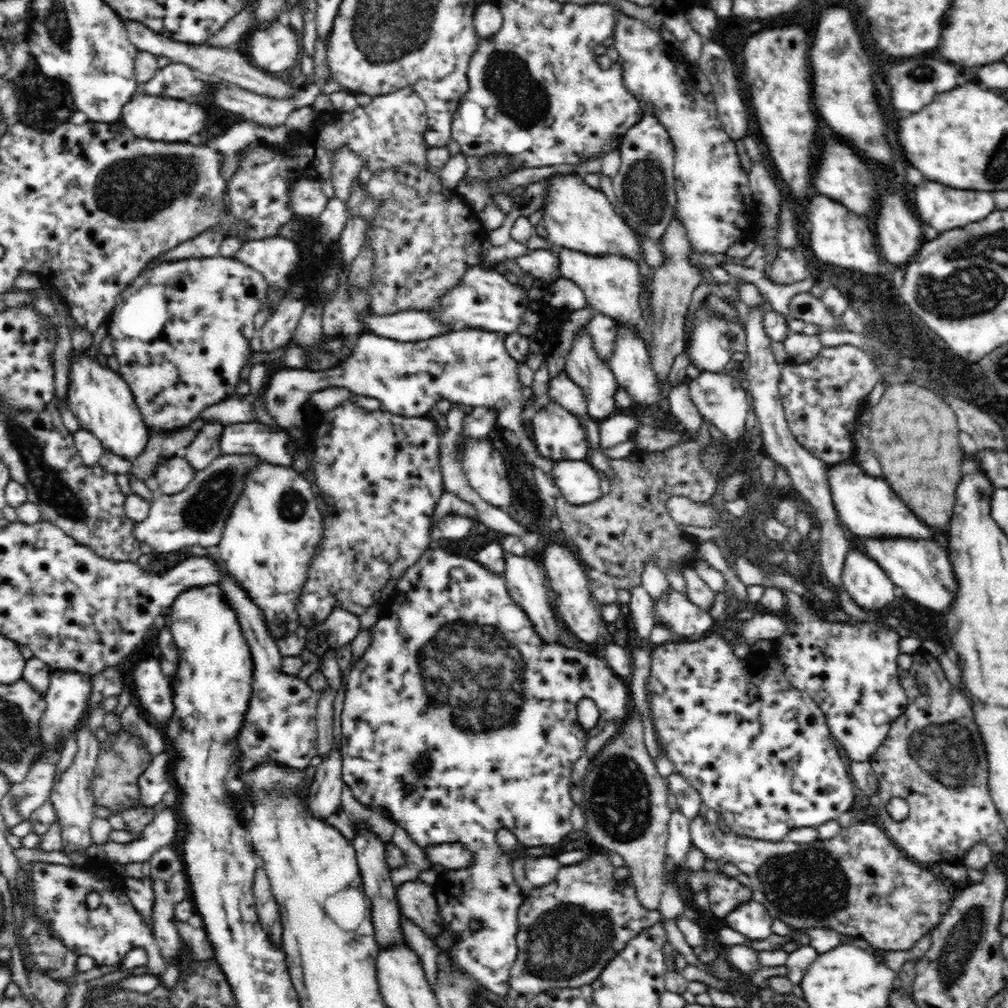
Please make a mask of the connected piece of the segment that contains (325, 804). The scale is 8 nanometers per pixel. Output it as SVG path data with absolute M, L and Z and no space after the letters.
M330 750L328 756L322 756L322 762L317 766L308 804L306 810L308 814L315 818L328 818L330 814L337 812L341 805L343 760L341 751Z

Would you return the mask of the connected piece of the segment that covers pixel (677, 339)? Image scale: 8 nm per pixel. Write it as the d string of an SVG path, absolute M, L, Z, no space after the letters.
M672 217L668 228L664 230L664 234L660 238L660 250L668 259L663 265L652 269L651 304L655 325L652 328L649 356L652 370L658 375L660 385L668 378L676 356L685 350L684 320L686 312L690 306L690 300L692 300L692 291L703 282L698 266L692 265L688 260L691 244L687 239L684 226L675 217Z

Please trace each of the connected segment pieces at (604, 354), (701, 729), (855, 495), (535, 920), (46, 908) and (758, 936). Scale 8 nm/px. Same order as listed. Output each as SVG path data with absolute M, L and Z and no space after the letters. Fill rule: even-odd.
M596 314L590 319L587 329L593 338L593 347L598 356L605 362L610 361L618 342L616 322L604 314Z
M710 634L704 640L698 642L680 642L680 644L658 644L658 648L651 652L649 676L646 680L648 698L650 698L651 719L654 722L657 742L660 748L666 750L668 759L672 762L676 772L682 774L691 783L692 788L701 796L701 802L707 808L721 815L722 822L730 827L732 833L741 837L752 839L767 839L768 841L782 841L787 834L795 828L817 827L829 820L837 820L840 814L852 810L855 804L856 790L854 782L848 774L848 766L836 752L832 738L830 738L830 727L827 725L826 714L823 709L810 700L806 691L796 688L786 677L786 669L782 661L770 660L770 656L748 656L748 658L736 655L730 642L721 634Z
M855 460L846 465L829 466L826 477L839 519L860 539L935 541L936 529L924 523L903 499L896 496L888 482L884 482L882 478L867 476Z
M591 852L585 860L581 862L560 866L558 874L556 874L555 880L552 880L550 884L544 887L536 887L525 898L524 903L520 906L518 912L518 924L519 932L517 935L518 954L512 968L510 968L509 985L514 988L516 992L519 992L521 996L528 999L535 997L537 994L543 993L548 989L563 989L563 988L578 988L584 986L584 984L590 984L597 975L600 974L601 969L608 963L611 956L614 956L616 952L620 952L622 948L628 944L629 940L634 938L636 934L640 934L640 931L646 930L658 921L663 921L663 912L658 910L646 910L640 900L636 897L636 892L630 884L619 881L615 878L615 867L610 861L607 853Z
M41 861L33 863L31 874L37 916L43 917L50 923L51 930L56 932L56 936L59 936L60 940L67 944L68 948L72 948L80 956L92 957L96 961L97 966L117 965L130 950L146 949L148 962L145 965L149 968L148 973L154 976L159 975L163 982L166 983L176 982L179 967L176 963L170 964L166 962L159 954L158 943L156 943L150 923L134 910L133 903L126 893L118 894L118 896L116 894L106 894L104 880L99 879L98 876L94 876L94 882L90 882L91 873L90 870L82 869L80 866L68 867L62 864L44 863ZM93 891L97 891L102 896L102 902L96 910L90 910L86 904L87 894Z
M754 899L740 902L724 919L727 922L726 926L753 942L754 940L766 940L773 934L773 919L767 909Z

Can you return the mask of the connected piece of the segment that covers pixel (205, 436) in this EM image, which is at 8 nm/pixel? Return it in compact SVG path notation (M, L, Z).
M207 421L205 427L182 451L186 461L195 472L206 469L220 455L220 437L224 426L220 422Z

